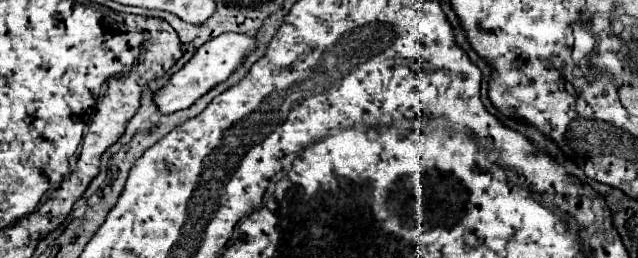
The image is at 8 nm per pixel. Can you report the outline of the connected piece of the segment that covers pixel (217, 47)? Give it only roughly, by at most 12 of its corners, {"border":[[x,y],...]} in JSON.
{"border":[[224,33],[154,93],[162,115],[226,81],[256,39]]}

